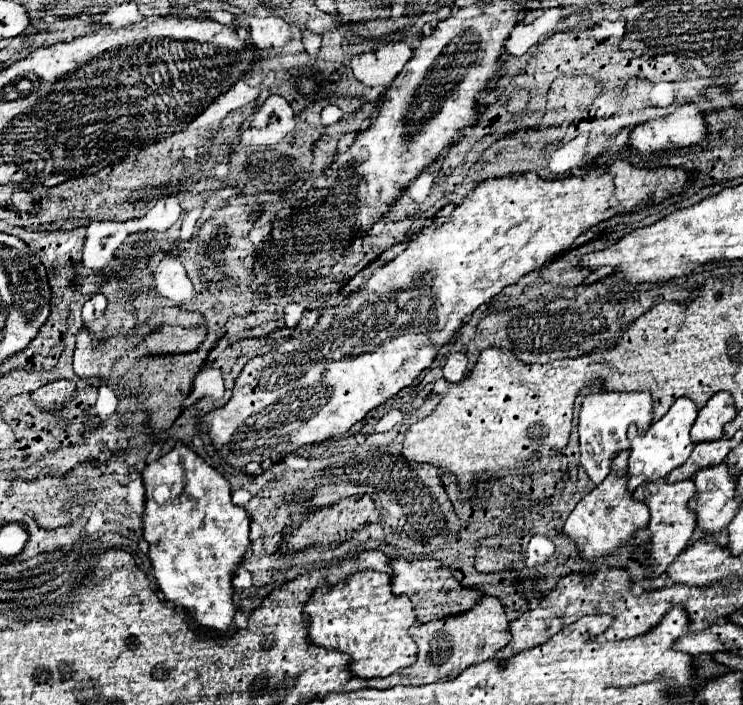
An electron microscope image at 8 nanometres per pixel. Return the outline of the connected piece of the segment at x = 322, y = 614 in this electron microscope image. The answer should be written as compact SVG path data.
M357 572L351 578L335 586L321 586L315 590L311 600L305 604L305 614L309 616L307 634L311 644L325 650L339 650L351 658L349 672L359 678L379 678L389 676L401 668L411 666L417 660L417 644L409 636L409 626L417 620L413 606L407 596L397 596L391 590L391 576L381 572Z

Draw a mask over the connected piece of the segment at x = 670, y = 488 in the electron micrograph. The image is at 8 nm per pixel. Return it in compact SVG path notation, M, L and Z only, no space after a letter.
M657 480L653 484L643 484L641 488L637 488L637 492L633 492L633 500L645 502L651 510L651 520L647 526L647 530L651 532L649 560L645 562L647 580L659 578L671 566L671 562L689 546L689 540L695 530L695 516L693 512L687 510L687 502L693 496L693 492L695 492L693 480L683 480L675 484L669 484L667 480Z

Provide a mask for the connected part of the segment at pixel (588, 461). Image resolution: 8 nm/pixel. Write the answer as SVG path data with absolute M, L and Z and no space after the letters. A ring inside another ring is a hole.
M593 390L583 398L583 406L579 412L579 444L581 444L581 466L585 468L587 476L601 484L609 474L611 460L629 448L627 430L631 424L637 426L639 432L647 432L651 424L651 410L653 400L647 390L643 392L605 392Z

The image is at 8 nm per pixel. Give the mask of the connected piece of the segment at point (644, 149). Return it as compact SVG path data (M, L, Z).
M693 102L683 104L669 116L655 118L655 120L649 120L645 124L631 128L629 130L629 144L635 150L639 150L641 154L653 154L653 152L661 152L661 150L681 150L681 148L689 148L695 144L703 144L703 140L709 138L709 124L707 124L705 116L707 114L701 112L697 108L697 104L693 104Z

